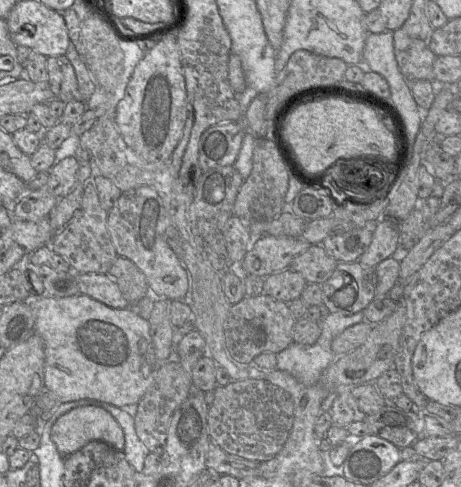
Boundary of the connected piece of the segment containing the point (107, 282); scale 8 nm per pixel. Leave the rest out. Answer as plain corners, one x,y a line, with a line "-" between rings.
76,274
79,294
84,294
113,309
124,309
128,302
108,274

